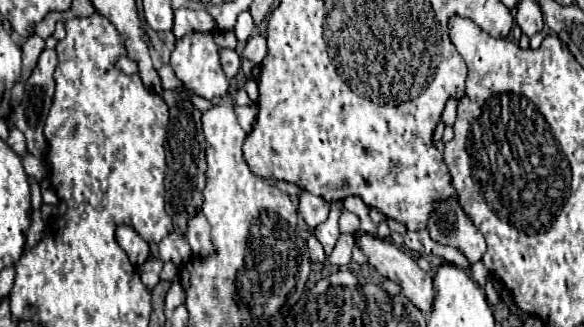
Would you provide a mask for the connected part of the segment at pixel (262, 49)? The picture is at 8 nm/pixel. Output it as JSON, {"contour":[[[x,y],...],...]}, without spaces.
{"contour":[[[253,35],[253,37],[245,43],[241,55],[243,55],[245,59],[249,59],[251,63],[259,65],[259,63],[263,61],[265,53],[267,53],[267,41],[265,41],[265,37],[263,37],[263,35]]]}

